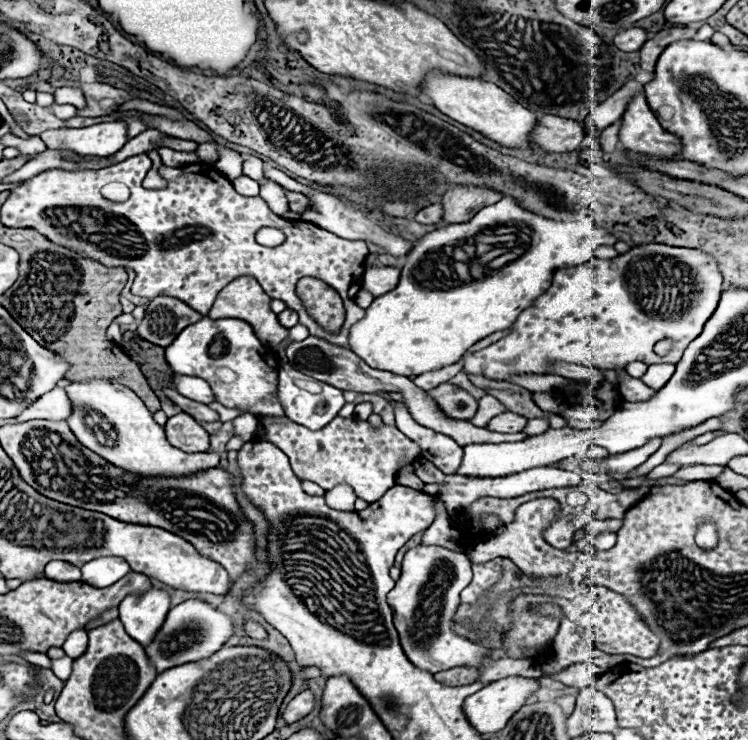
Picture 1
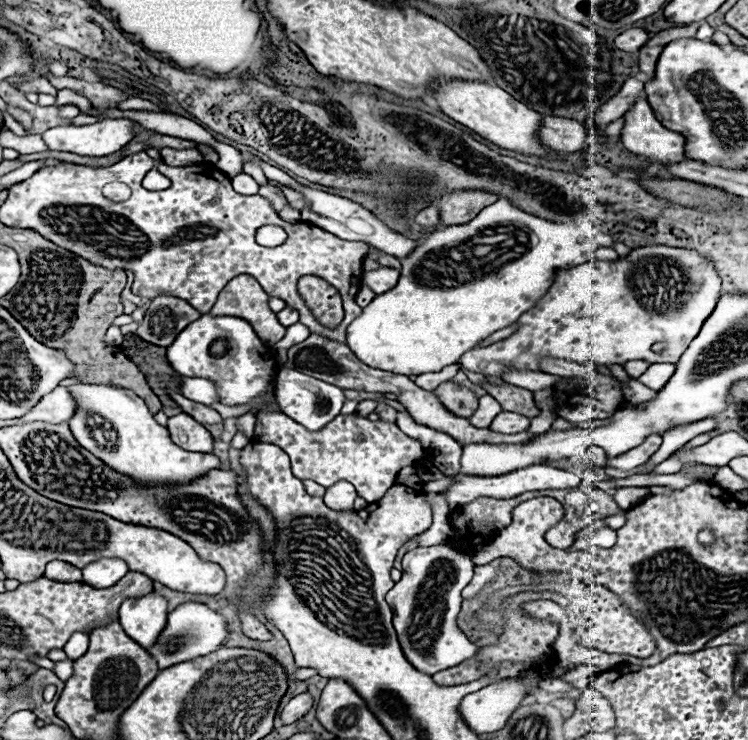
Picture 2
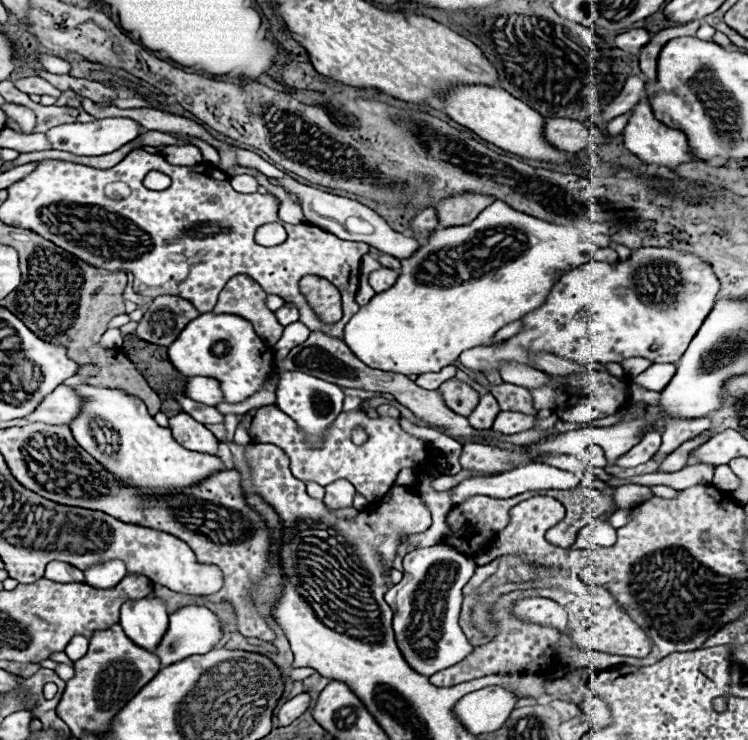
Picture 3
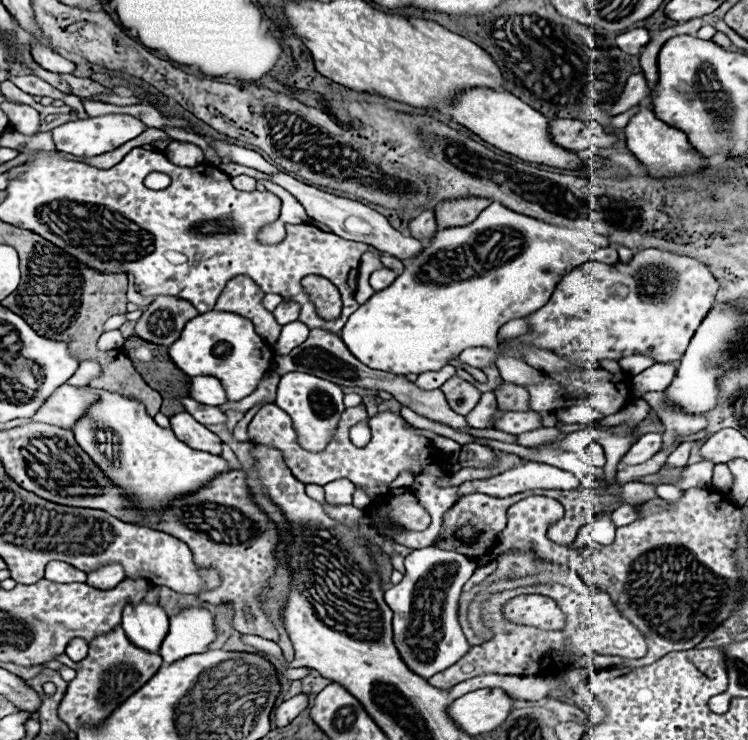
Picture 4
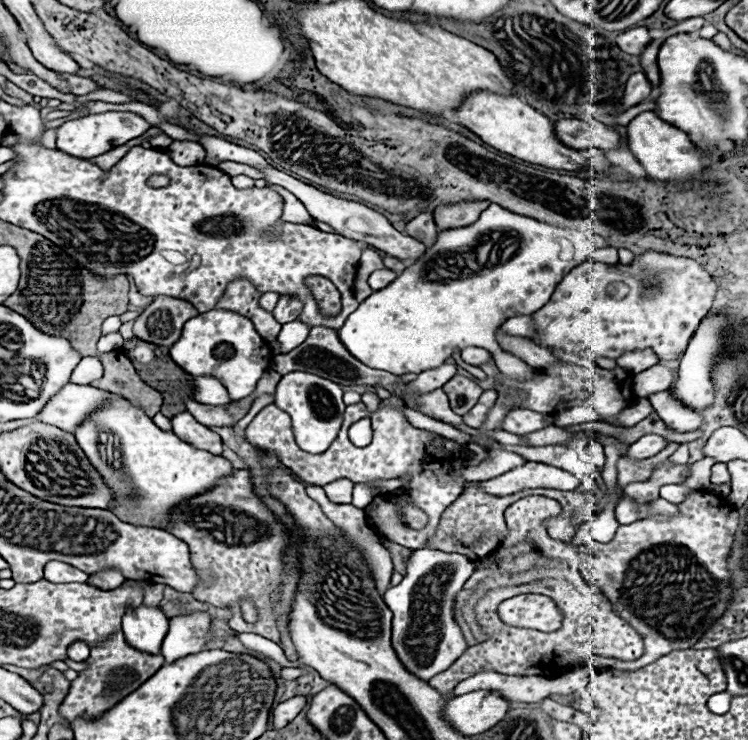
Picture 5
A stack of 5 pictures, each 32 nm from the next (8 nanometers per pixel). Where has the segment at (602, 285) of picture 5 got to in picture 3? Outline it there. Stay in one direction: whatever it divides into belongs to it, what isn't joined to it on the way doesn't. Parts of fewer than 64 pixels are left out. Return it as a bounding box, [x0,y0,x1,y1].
[460,248,720,372]

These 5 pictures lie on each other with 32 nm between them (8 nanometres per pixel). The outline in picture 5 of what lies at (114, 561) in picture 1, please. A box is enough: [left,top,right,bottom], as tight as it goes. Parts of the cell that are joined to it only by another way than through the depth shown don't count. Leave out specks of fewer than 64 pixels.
[88,568,124,590]

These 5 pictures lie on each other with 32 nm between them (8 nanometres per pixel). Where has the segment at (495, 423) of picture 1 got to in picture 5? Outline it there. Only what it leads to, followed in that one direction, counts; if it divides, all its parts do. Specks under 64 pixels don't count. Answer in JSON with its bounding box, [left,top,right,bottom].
[502,408,546,434]

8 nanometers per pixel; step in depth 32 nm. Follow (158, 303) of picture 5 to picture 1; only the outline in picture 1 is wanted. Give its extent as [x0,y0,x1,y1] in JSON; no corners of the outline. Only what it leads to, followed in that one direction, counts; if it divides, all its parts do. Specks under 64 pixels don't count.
[138,296,202,346]

